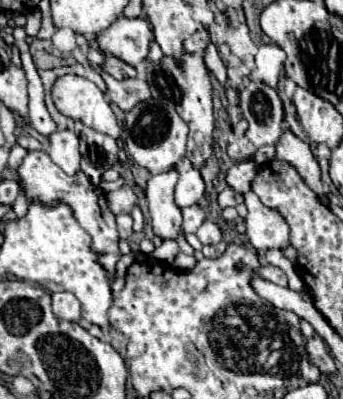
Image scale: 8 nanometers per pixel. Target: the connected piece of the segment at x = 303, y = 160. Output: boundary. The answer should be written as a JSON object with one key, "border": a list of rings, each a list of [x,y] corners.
{"border":[[[284,130],[279,143],[275,145],[275,149],[277,149],[275,159],[289,161],[299,171],[303,181],[319,197],[327,197],[327,193],[323,191],[323,183],[321,183],[321,167],[319,167],[317,159],[313,157],[311,147],[307,143],[303,143],[299,137],[295,137],[290,130]]]}

